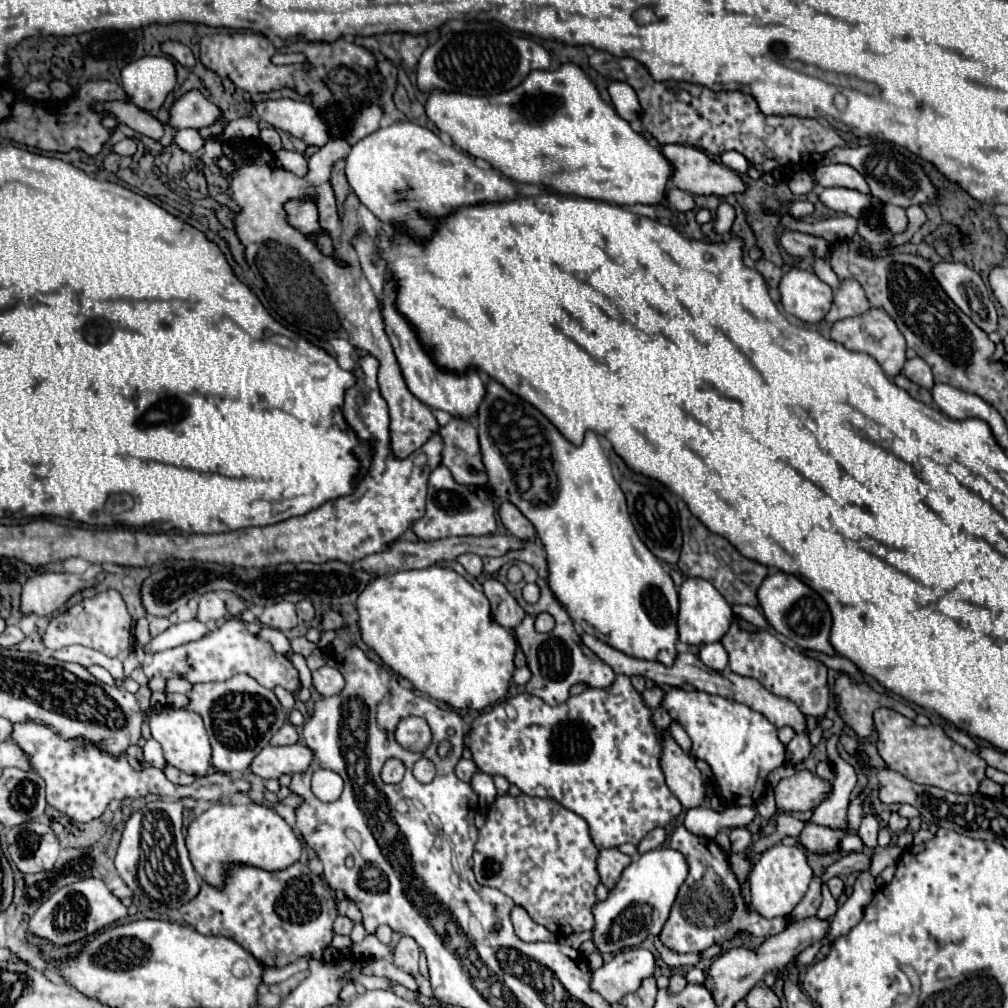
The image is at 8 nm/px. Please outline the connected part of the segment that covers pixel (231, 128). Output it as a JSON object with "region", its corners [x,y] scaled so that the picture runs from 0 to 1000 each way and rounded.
{"region":[[[237,117],[233,121],[227,121],[225,127],[221,127],[221,139],[251,139],[257,137],[255,121],[245,117]]]}

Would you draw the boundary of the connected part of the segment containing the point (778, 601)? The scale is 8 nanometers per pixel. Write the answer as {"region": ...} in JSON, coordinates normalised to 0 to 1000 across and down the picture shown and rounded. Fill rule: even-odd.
{"region":[[[769,567],[757,575],[753,583],[753,597],[755,605],[759,607],[761,617],[785,639],[791,639],[801,645],[828,649],[826,641],[822,639],[822,625],[824,625],[824,607],[818,595],[801,579],[797,579],[791,571]]]}

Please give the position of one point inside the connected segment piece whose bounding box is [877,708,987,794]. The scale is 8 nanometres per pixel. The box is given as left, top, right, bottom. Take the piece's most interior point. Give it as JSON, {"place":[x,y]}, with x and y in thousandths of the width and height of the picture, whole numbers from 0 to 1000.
{"place":[923,751]}

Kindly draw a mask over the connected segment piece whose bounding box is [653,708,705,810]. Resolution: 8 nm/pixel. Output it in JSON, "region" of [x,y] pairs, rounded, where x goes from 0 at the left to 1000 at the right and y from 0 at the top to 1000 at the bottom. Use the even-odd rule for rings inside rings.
{"region":[[[652,702],[648,706],[648,716],[652,722],[658,724],[658,750],[656,760],[662,772],[664,784],[670,788],[670,792],[678,798],[680,804],[691,802],[699,798],[699,776],[695,772],[693,762],[689,760],[689,754],[686,754],[674,738],[664,728],[666,710],[660,702]]]}

